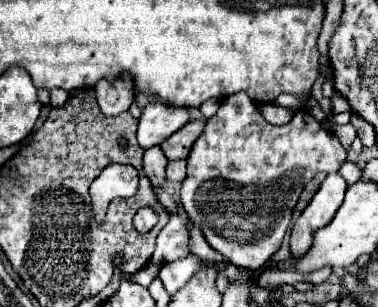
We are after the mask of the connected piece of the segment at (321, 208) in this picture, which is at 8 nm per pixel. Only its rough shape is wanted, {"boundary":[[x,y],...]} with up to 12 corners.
{"boundary":[[327,175],[291,229],[291,253],[311,245],[311,233],[333,219],[345,179]]}

